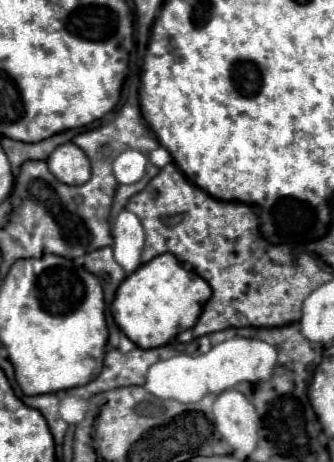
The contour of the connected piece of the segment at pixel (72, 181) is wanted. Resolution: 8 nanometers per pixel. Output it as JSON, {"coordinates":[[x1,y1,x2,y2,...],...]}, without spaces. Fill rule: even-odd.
{"coordinates":[[73,142,57,146,53,154,47,158,47,164,49,164,51,174,55,174,59,182,69,184,69,186,79,186,91,178,89,160,85,152]]}

